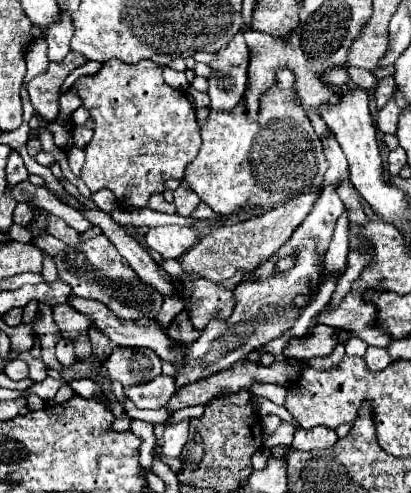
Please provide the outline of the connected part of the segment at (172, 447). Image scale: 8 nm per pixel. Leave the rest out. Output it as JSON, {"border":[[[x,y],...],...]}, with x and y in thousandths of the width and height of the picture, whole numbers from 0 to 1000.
{"border":[[[436,856],[401,868],[401,905],[392,913],[397,929],[431,929],[455,897],[460,884],[460,856]]]}

